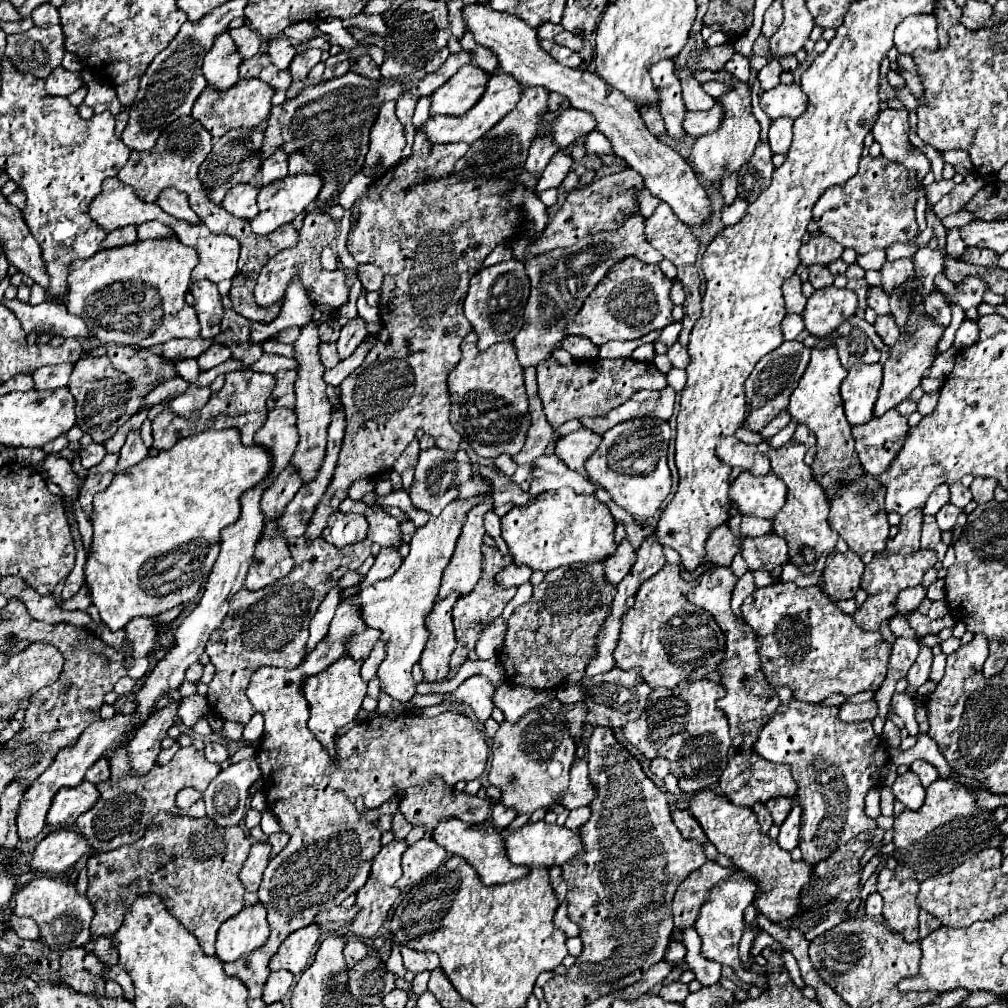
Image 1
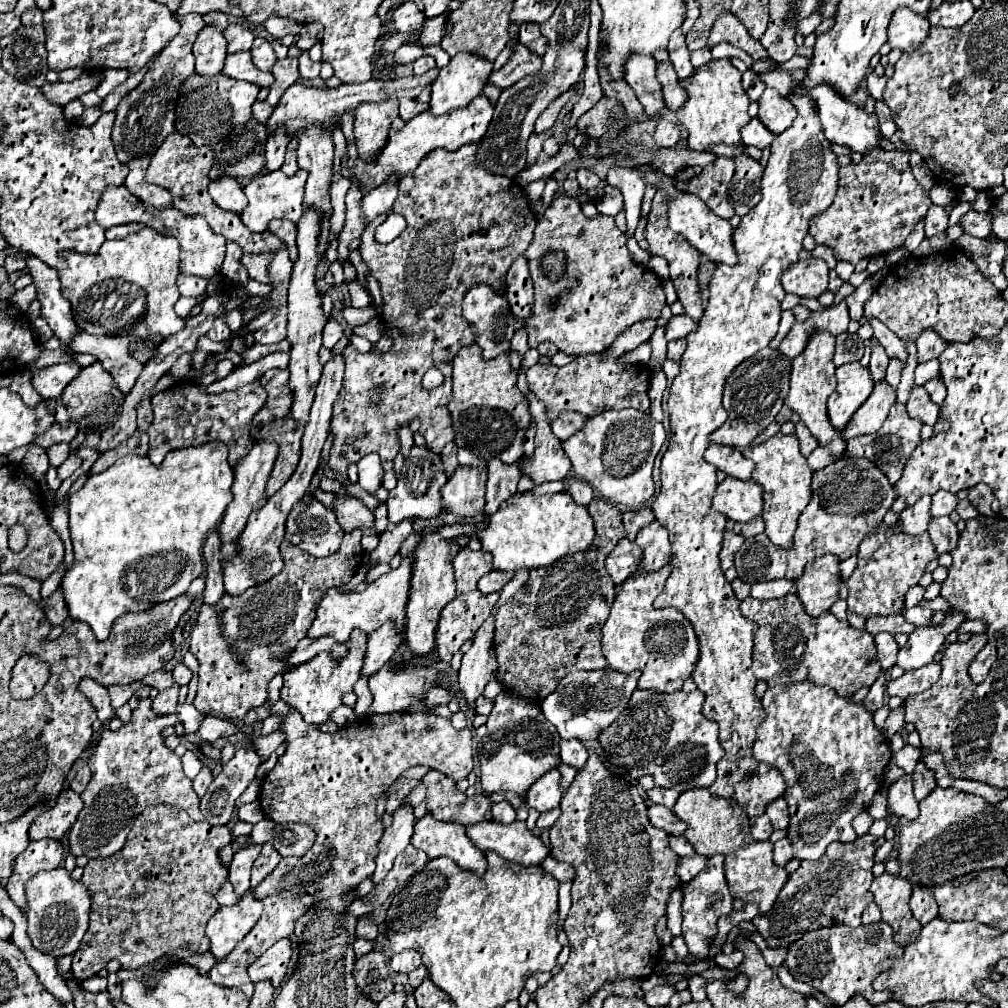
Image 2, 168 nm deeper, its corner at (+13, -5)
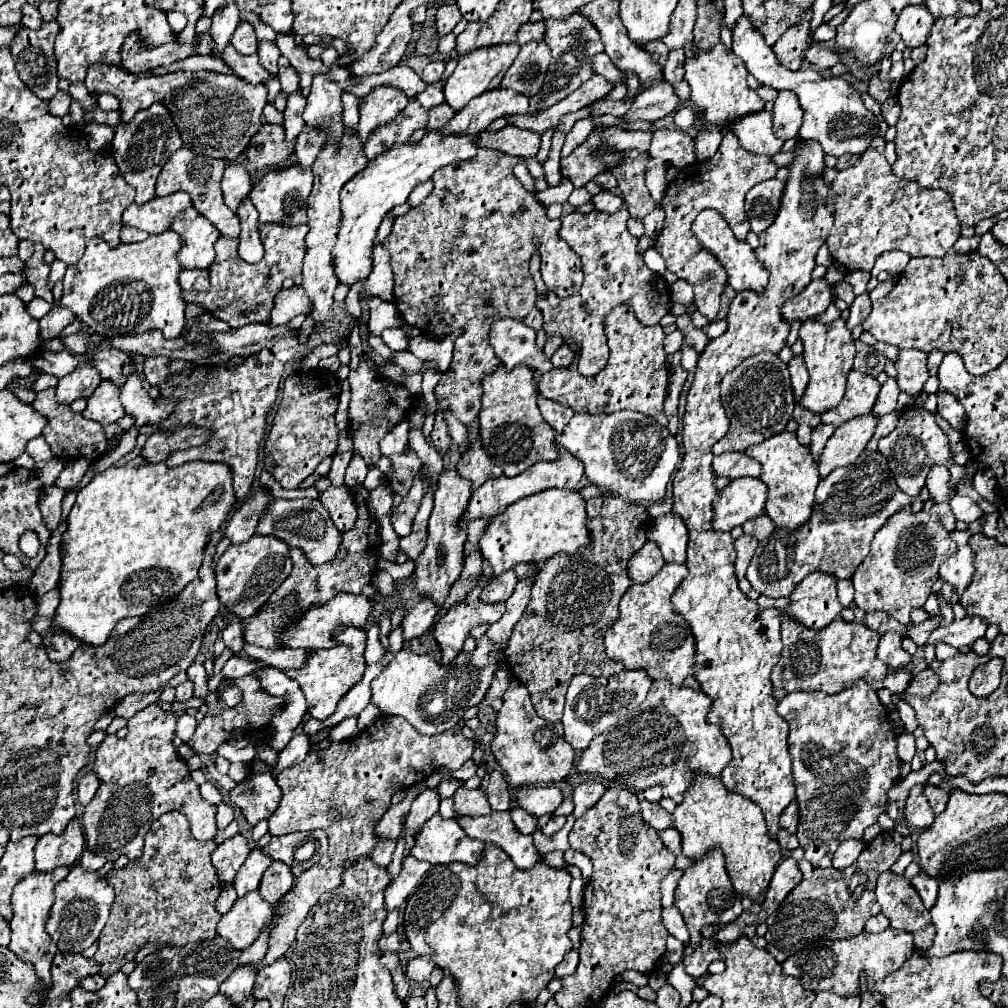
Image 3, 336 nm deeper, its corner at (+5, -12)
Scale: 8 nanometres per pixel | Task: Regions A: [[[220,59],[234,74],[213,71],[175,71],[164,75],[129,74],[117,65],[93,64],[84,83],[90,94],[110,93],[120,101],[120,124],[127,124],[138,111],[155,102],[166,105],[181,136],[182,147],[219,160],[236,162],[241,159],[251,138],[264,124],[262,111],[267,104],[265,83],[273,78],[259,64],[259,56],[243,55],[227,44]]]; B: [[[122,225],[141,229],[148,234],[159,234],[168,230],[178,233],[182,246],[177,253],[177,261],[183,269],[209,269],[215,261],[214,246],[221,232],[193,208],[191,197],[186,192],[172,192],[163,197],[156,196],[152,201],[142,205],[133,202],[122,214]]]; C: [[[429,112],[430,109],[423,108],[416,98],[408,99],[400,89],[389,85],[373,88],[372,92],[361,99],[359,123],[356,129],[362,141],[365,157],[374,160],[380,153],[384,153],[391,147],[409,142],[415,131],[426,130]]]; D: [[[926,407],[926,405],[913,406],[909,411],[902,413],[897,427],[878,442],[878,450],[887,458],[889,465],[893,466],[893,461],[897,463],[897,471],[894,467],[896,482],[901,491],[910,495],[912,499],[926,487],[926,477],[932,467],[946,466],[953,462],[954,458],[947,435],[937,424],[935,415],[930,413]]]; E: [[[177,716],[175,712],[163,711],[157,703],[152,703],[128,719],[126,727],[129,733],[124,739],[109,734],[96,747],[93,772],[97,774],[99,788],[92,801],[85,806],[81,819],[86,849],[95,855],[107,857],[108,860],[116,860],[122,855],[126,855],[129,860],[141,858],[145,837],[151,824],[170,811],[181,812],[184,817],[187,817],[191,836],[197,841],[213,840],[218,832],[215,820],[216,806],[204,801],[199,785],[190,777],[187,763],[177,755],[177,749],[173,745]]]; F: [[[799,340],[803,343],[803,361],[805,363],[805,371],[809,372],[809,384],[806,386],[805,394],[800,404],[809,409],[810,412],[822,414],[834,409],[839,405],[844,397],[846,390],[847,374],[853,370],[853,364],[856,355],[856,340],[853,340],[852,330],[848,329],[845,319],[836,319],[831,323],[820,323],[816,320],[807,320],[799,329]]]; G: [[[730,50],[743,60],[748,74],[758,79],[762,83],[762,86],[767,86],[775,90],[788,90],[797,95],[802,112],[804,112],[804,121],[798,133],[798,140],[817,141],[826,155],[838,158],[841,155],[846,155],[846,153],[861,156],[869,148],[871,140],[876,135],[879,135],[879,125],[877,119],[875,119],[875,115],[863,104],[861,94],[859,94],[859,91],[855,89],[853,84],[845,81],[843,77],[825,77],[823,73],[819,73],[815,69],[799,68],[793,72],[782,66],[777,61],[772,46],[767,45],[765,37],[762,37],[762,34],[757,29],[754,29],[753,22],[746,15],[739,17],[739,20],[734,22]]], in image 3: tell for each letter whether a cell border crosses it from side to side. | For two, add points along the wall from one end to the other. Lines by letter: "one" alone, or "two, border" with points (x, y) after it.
A: two, border (233, 74), (241, 76), (252, 84), (264, 84)
B: one
C: two, border (409, 99), (401, 112), (391, 120), (379, 124), (362, 142)
D: one
E: one
F: one
G: one

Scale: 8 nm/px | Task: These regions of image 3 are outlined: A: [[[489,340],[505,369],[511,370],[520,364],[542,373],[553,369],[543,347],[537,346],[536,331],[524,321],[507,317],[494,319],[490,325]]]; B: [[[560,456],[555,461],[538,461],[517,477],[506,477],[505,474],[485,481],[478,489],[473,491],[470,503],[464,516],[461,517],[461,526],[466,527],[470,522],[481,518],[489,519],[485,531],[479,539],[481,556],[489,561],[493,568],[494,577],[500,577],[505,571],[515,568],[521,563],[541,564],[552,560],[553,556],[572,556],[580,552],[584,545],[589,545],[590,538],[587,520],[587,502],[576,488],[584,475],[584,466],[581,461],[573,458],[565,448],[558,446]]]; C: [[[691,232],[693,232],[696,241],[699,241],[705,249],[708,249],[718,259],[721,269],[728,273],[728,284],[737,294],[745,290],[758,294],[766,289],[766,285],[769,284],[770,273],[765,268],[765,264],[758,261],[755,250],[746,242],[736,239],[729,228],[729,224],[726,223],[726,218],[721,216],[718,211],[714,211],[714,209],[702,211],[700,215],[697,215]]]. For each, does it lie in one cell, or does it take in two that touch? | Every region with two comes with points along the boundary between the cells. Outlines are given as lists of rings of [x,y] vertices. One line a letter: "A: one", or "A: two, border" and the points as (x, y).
A: one
B: two, border (575, 490), (556, 487), (545, 488), (516, 500), (490, 520)
C: one

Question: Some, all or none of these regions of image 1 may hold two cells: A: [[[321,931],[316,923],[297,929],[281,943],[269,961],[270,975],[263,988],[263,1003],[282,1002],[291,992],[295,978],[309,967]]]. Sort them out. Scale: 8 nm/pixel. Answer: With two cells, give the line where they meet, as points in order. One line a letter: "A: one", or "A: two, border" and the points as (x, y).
A: two, border (271, 972), (285, 968), (296, 976)

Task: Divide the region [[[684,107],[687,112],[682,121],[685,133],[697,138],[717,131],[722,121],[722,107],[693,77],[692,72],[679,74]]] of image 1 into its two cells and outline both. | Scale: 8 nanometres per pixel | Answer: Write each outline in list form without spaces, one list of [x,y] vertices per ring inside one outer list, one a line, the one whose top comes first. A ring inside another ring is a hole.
[[[692,72],[679,74],[684,107],[690,112],[704,112],[712,109],[717,99],[714,99],[701,87],[701,83],[693,77]]]
[[[716,102],[712,109],[704,112],[687,111],[682,121],[682,128],[685,133],[697,138],[705,133],[713,133],[717,131],[722,121],[722,107]]]

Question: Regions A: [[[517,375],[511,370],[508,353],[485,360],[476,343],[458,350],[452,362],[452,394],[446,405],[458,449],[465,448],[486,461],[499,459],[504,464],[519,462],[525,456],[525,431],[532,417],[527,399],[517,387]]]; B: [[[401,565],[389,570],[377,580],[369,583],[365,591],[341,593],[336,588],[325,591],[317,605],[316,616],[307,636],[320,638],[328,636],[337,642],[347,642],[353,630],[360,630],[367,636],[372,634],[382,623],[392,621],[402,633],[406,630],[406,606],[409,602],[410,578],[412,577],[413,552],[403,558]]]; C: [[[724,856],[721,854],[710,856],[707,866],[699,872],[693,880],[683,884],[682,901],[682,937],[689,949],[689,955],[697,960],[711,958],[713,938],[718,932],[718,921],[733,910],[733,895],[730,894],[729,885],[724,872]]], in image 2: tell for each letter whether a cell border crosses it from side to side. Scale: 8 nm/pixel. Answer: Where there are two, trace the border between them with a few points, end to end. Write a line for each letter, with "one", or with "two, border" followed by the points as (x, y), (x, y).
A: one
B: one
C: one

